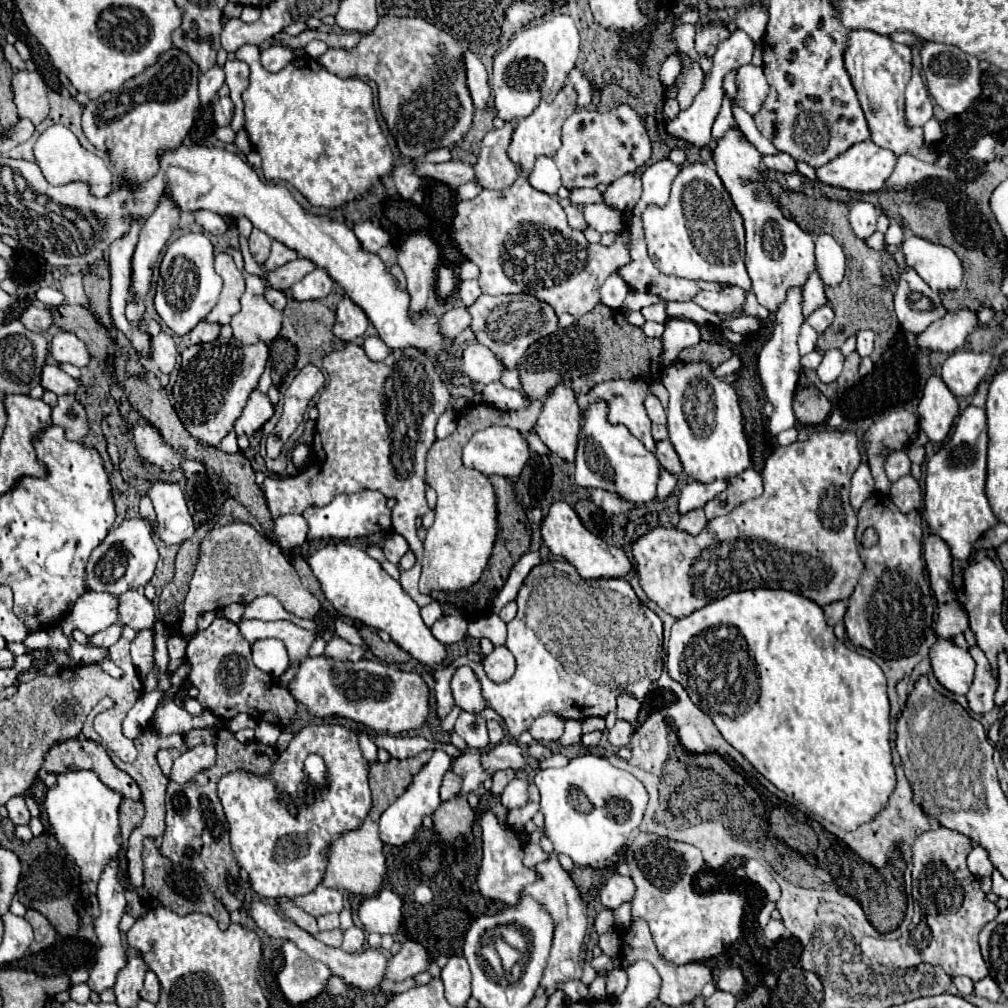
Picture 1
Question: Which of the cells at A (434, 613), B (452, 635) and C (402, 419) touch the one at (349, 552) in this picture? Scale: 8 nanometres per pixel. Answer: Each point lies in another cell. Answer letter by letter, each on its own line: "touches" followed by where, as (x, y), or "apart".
A: touches (423, 619)
B: touches (437, 638)
C: touches (408, 594)

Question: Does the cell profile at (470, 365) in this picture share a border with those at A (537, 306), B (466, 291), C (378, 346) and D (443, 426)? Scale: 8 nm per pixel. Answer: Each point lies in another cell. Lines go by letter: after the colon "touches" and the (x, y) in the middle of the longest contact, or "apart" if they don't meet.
A: touches (491, 352)
B: apart
C: apart
D: apart

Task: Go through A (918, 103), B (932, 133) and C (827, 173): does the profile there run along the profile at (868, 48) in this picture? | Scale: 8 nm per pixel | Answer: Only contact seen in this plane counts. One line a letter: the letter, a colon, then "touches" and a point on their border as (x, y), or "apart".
A: touches (904, 101)
B: touches (923, 138)
C: touches (883, 148)

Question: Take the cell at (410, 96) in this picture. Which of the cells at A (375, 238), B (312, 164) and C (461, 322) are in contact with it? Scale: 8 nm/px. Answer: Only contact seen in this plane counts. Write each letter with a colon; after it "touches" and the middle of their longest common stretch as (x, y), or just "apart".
A: apart
B: touches (333, 73)
C: apart

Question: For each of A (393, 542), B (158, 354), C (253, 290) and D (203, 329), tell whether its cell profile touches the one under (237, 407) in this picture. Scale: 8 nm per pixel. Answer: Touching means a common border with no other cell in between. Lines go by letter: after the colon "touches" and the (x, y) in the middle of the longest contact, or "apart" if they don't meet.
A: apart
B: touches (178, 360)
C: touches (249, 344)
D: touches (204, 342)

